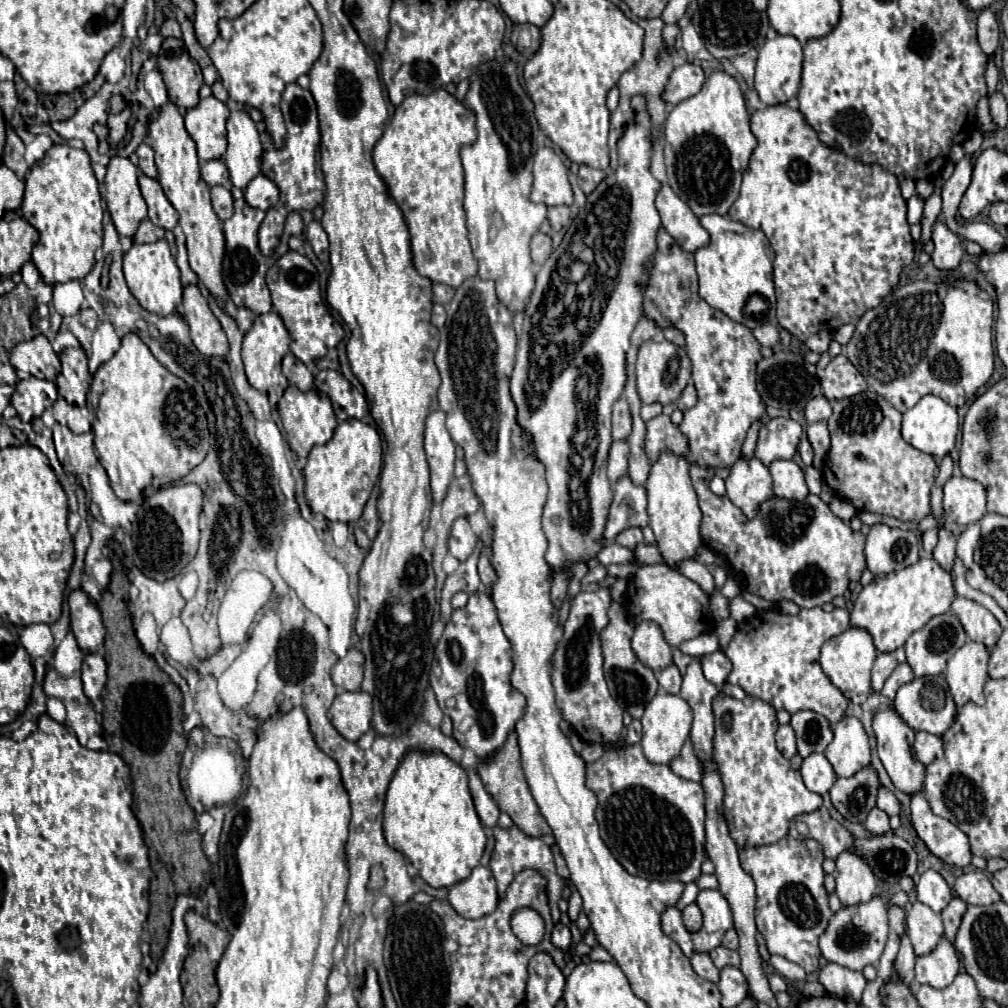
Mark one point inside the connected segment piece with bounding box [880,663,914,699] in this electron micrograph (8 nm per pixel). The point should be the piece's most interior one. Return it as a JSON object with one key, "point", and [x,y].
{"point":[903,674]}

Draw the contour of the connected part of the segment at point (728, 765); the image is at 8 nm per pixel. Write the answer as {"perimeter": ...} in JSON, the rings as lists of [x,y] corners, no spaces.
{"perimeter":[[[718,693],[712,705],[716,717],[714,759],[726,791],[724,815],[730,835],[740,849],[776,843],[788,833],[788,825],[796,815],[820,809],[822,797],[806,789],[802,775],[792,771],[790,761],[786,761],[776,749],[774,733],[778,721],[774,707],[754,697],[738,701],[724,693]]]}

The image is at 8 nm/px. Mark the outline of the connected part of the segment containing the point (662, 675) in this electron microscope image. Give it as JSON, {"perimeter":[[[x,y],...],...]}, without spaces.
{"perimeter":[[[672,663],[672,665],[664,667],[662,671],[658,671],[658,683],[668,693],[678,693],[680,685],[682,685],[682,675],[680,675],[678,667]]]}

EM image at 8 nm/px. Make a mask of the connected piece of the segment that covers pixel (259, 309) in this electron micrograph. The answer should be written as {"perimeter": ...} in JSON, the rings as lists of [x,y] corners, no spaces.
{"perimeter":[[[242,199],[234,201],[234,215],[224,221],[224,237],[226,237],[226,251],[222,259],[222,279],[226,285],[226,291],[230,299],[236,303],[236,307],[246,307],[252,309],[254,313],[268,313],[272,309],[270,293],[266,287],[266,271],[274,261],[264,259],[260,255],[258,243],[256,243],[256,231],[262,223],[262,211],[248,207],[246,203],[242,205]]]}

